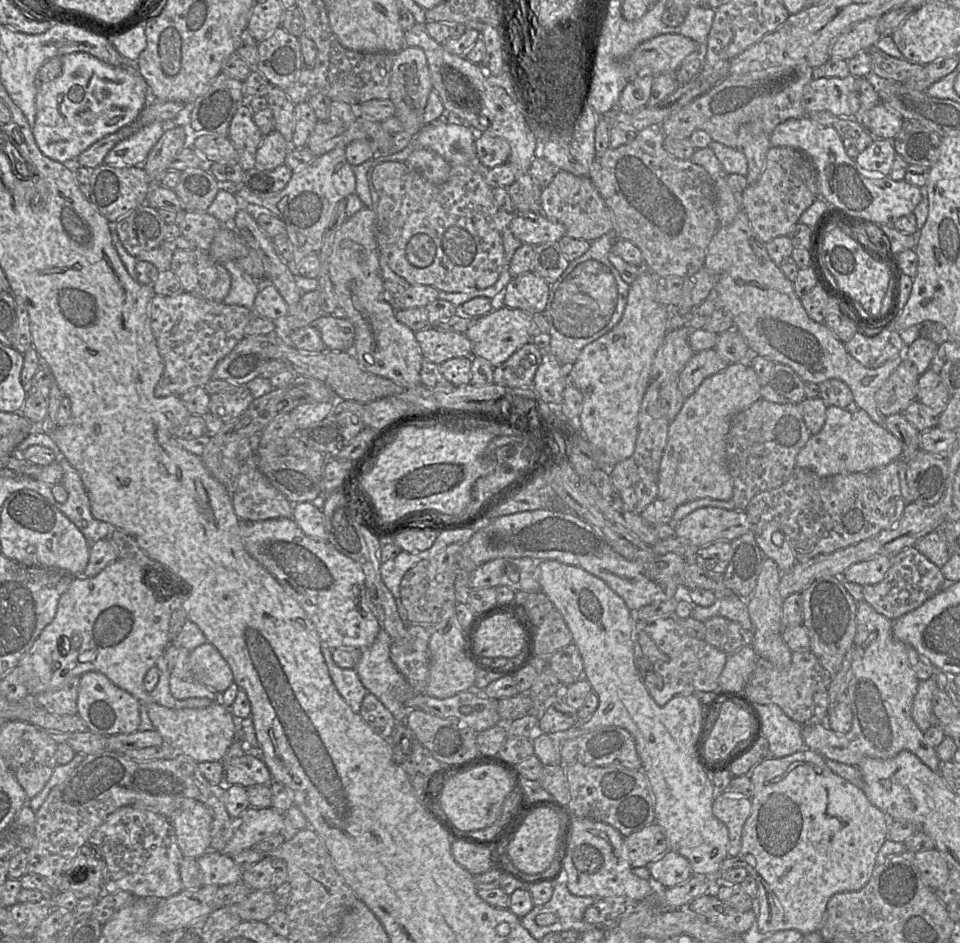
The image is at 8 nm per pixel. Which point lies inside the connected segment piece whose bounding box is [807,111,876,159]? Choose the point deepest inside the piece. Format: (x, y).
(856, 138)

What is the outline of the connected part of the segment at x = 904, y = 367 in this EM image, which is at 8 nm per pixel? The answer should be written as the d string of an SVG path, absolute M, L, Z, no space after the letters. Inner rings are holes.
M903 358L887 382L876 393L876 402L883 417L902 412L917 401L918 379L916 369Z

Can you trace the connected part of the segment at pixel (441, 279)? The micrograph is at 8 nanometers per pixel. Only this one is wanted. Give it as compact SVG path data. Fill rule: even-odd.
M386 161L378 163L369 170L368 180L372 199L371 208L376 214L375 240L379 252L380 265L387 264L409 286L431 286L440 292L477 291L495 284L504 266L504 249L501 234L493 226L493 217L498 208L492 196L491 187L485 182L478 171L468 165L452 165L447 181L437 185L426 180L404 161Z

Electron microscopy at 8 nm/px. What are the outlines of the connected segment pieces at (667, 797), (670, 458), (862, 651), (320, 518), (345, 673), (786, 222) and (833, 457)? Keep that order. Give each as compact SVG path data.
M556 560L539 561L538 567L541 591L564 618L572 634L572 643L577 647L583 661L583 678L590 683L599 700L596 711L588 721L577 722L568 730L549 734L554 745L559 748L559 757L563 743L585 733L608 726L628 731L635 740L641 769L652 788L655 823L664 830L669 850L689 861L693 875L717 873L722 862L728 857L729 835L725 824L712 812L717 791L700 758L700 746L709 720L709 704L705 708L696 695L677 695L665 705L658 705L643 684L635 664L633 631L636 619L624 600L603 580L580 567Z
M747 362L729 364L723 371L706 378L698 389L685 399L676 418L670 422L668 439L663 452L658 482L658 498L677 506L701 498L729 501L733 484L726 461L726 439L736 414L761 398L757 374Z
M866 601L857 602L856 634L848 680L852 727L846 734L833 732L826 722L803 726L806 748L843 764L857 766L864 759L889 759L901 751L915 754L933 772L938 772L940 759L912 718L912 705L919 679L908 658L908 646L892 632L893 621L879 614Z
M324 495L318 496L310 502L293 503L292 519L308 536L326 539L324 516L321 511L324 503Z
M322 643L322 653L329 675L340 697L355 713L358 713L362 700L368 691L363 687L354 669L343 669L334 663L332 649L334 648L326 647Z
M771 147L766 155L764 170L754 185L748 185L740 195L741 209L747 214L750 226L758 239L767 243L787 236L799 223L800 216L818 198L817 174L811 159L803 151L792 147Z
M828 406L822 430L810 437L796 456L796 467L810 469L822 477L840 473L867 472L902 459L901 442L883 425L875 423L863 410L849 412Z

